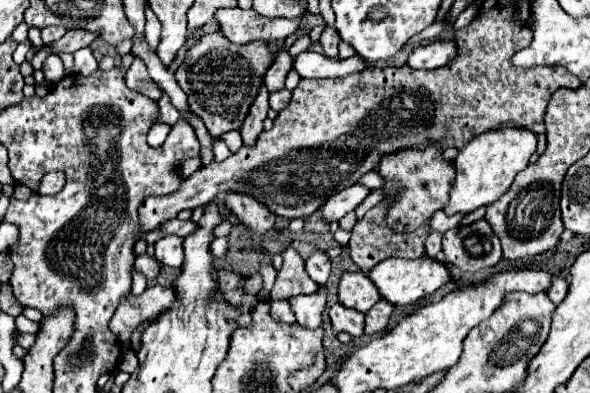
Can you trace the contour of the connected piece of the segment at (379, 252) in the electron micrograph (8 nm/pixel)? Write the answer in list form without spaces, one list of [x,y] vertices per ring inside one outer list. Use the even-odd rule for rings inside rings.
[[[388,195],[386,199],[382,199],[376,207],[372,207],[352,229],[352,237],[350,237],[350,257],[352,261],[364,271],[368,273],[376,263],[384,261],[386,257],[402,257],[402,259],[418,259],[418,257],[426,257],[426,247],[424,241],[430,235],[430,221],[420,225],[416,231],[412,233],[394,233],[388,225],[386,225],[386,213],[388,207],[394,203],[394,197]]]

